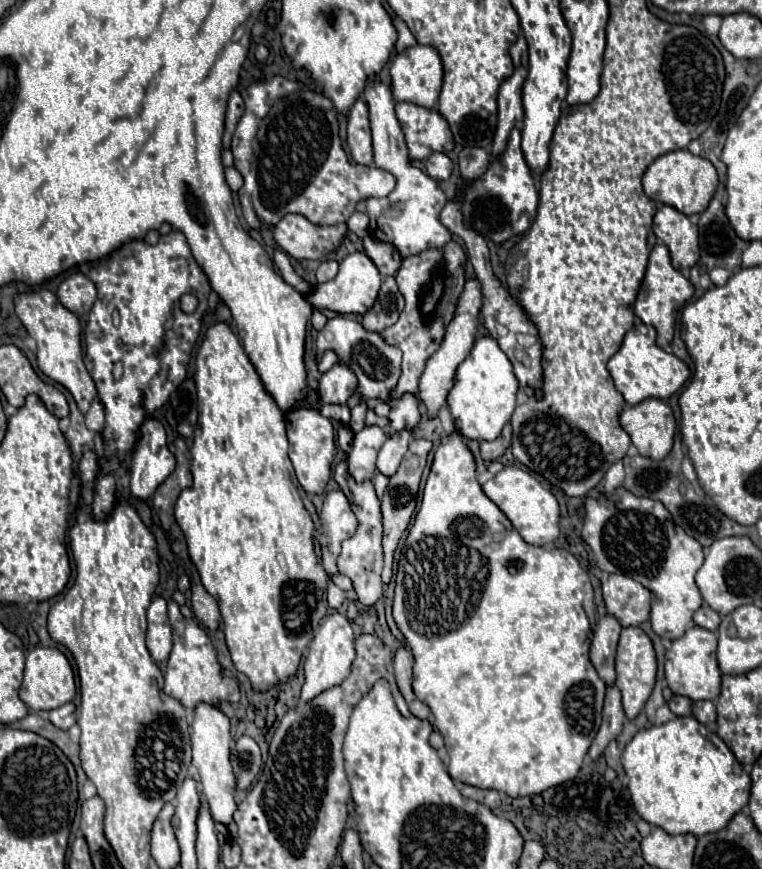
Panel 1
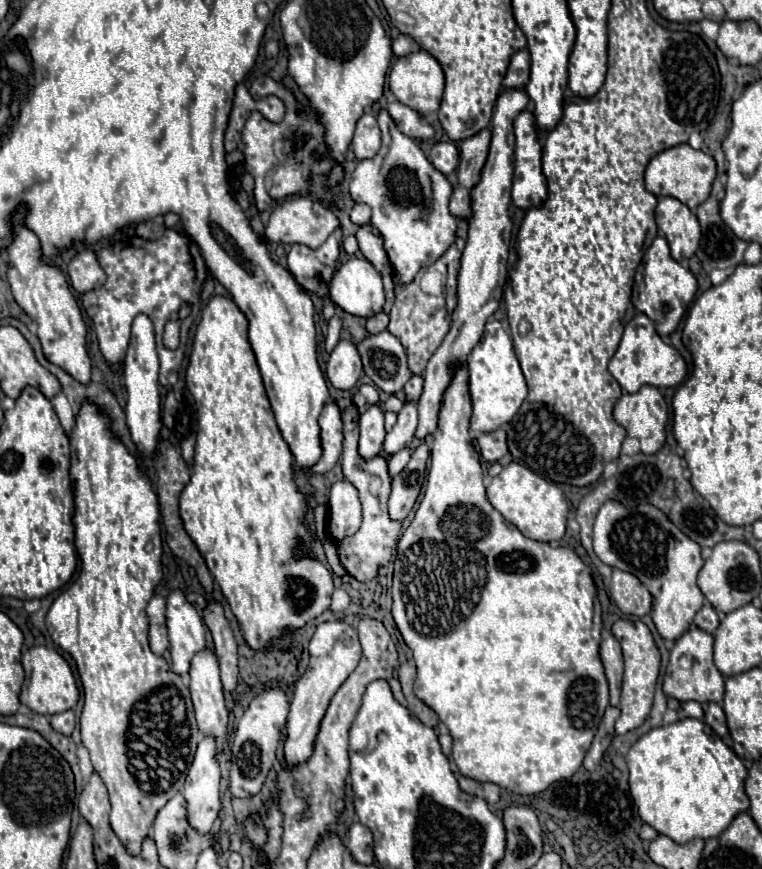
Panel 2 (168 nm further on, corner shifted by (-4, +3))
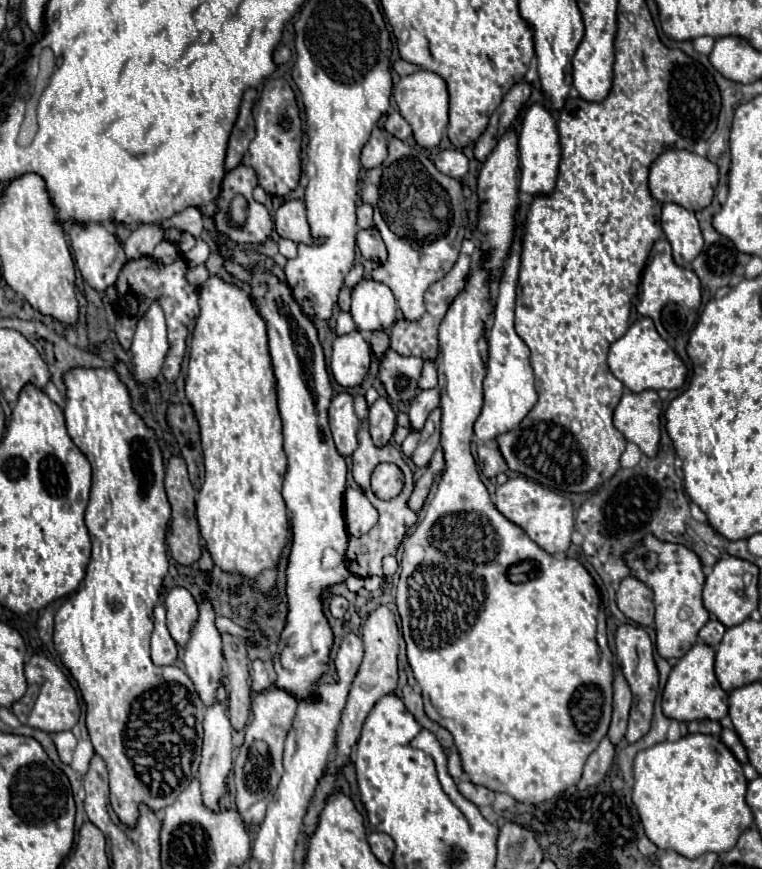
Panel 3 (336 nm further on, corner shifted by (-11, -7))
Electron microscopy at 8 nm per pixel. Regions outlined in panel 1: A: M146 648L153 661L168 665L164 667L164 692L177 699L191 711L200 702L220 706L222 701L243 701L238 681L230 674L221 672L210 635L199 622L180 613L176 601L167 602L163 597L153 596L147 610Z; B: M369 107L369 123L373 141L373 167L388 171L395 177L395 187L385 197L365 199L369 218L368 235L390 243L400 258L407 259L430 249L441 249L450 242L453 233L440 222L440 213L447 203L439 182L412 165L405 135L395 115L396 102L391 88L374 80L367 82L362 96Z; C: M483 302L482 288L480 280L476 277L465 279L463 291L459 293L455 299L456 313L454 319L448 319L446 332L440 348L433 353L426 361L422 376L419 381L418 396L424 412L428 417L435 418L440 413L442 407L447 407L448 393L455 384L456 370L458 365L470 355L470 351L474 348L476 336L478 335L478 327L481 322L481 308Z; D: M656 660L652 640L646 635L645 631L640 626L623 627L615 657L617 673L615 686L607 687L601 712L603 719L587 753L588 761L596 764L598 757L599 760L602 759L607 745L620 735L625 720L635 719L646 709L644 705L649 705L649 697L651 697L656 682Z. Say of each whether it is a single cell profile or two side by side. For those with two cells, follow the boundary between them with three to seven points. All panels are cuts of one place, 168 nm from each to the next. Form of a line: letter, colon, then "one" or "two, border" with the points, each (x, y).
A: two, border (167, 602), (166, 612), (171, 629), (172, 644), (165, 663)
B: one
C: one
D: two, border (615, 685), (620, 693), (620, 702), (626, 718)

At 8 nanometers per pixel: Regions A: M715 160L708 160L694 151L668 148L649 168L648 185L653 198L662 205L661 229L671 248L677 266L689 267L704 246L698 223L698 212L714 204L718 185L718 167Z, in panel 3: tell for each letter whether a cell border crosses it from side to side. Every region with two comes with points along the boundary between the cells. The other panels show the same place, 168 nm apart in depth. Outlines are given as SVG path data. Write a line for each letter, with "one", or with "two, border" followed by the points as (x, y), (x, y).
A: two, border (661, 204), (672, 201), (696, 213)

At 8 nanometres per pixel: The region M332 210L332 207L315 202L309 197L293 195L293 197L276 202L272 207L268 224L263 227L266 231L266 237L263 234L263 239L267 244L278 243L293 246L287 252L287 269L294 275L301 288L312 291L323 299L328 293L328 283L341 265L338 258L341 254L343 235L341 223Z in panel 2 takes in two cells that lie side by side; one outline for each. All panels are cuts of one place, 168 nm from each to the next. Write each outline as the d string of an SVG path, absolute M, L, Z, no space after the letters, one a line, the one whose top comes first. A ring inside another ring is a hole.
M293 195L293 197L276 202L272 207L268 224L263 227L263 230L266 231L266 237L263 234L263 239L267 244L278 243L292 246L303 245L303 247L312 249L318 248L340 227L341 223L332 210L330 206L301 195Z
M338 227L318 248L295 245L287 252L287 269L294 275L301 288L312 291L323 299L326 298L328 283L341 265L338 258L342 242L343 235Z

